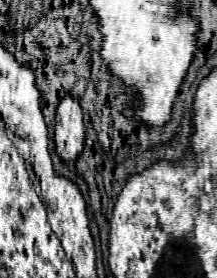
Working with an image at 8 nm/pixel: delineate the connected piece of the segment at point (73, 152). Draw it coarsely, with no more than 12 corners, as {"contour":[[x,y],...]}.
{"contour":[[79,101],[57,105],[55,145],[61,159],[77,159],[85,143]]}

